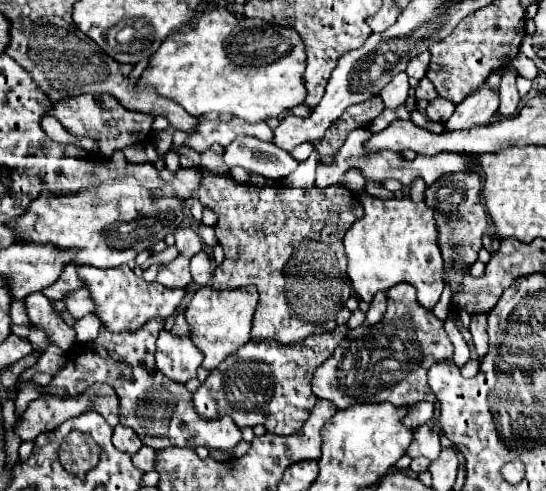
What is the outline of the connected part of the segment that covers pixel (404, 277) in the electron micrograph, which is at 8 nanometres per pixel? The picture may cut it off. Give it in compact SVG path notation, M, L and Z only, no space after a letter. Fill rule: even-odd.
M349 169L343 185L361 198L365 214L357 220L345 234L345 252L349 258L347 274L355 292L371 302L381 290L389 290L395 284L407 282L417 290L417 300L421 306L433 310L443 292L443 256L437 244L437 222L433 208L425 202L413 202L409 196L377 200L365 192L366 180L359 170Z

